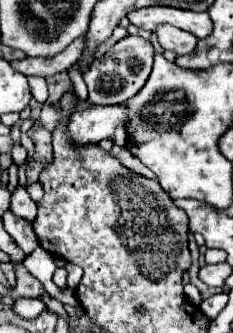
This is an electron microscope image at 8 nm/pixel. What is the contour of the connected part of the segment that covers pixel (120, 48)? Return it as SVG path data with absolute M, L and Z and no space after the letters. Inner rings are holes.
M126 36L116 42L102 58L92 60L90 68L84 72L84 82L88 86L88 102L94 106L112 106L136 96L150 76L154 54L154 46L142 36Z

